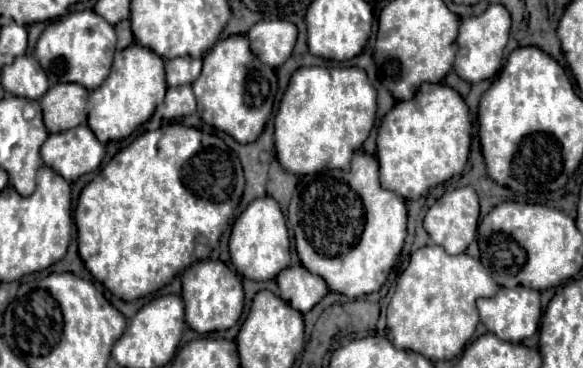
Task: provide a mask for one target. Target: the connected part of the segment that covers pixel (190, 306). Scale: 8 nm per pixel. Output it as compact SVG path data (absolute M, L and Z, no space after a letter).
M201 260L187 268L181 276L183 280L183 302L185 302L185 322L191 330L207 334L231 328L243 312L243 286L241 278L223 262Z

